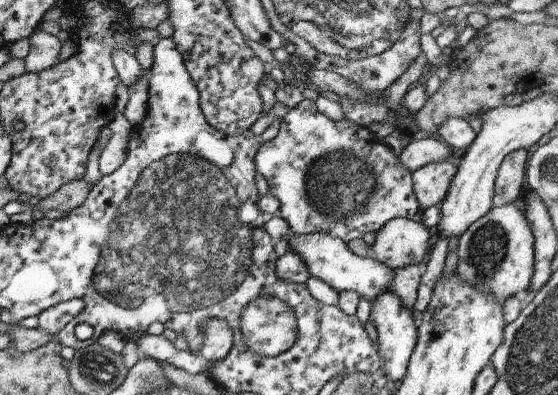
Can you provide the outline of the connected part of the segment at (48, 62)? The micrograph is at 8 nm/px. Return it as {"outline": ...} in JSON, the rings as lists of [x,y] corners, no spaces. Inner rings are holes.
{"outline":[[[38,25],[28,39],[28,54],[22,59],[24,72],[40,72],[57,63],[61,44],[57,38]]]}

